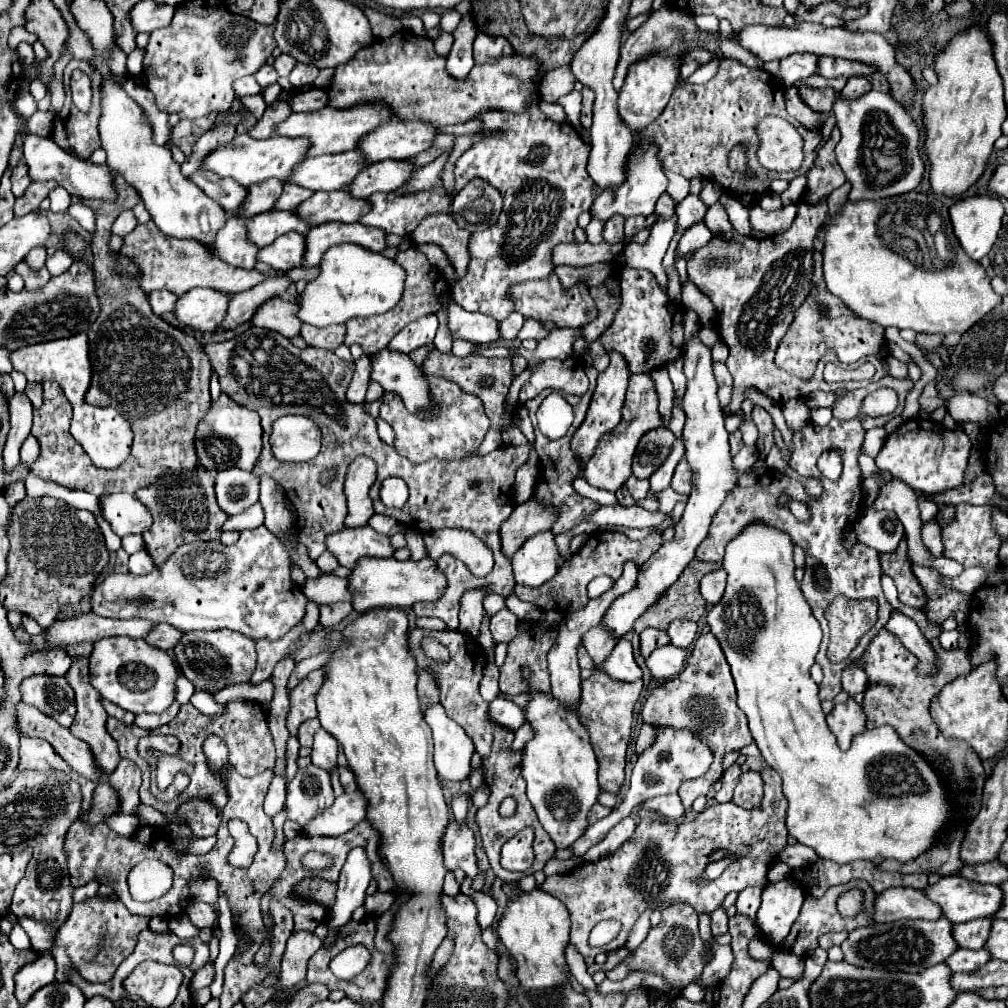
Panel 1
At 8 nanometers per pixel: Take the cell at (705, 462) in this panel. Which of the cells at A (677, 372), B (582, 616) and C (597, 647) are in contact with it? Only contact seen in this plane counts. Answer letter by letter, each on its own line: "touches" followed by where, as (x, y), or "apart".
A: touches (684, 375)
B: touches (620, 595)
C: touches (609, 632)

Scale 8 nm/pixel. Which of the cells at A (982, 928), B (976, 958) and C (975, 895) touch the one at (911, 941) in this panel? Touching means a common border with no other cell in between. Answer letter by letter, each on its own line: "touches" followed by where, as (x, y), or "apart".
A: touches (952, 936)
B: touches (950, 955)
C: touches (947, 919)

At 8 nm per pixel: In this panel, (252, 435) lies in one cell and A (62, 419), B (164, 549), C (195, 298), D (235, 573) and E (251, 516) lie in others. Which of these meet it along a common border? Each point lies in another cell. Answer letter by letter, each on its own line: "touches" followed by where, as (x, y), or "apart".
A: touches (195, 432)
B: touches (207, 467)
C: apart
D: apart
E: apart

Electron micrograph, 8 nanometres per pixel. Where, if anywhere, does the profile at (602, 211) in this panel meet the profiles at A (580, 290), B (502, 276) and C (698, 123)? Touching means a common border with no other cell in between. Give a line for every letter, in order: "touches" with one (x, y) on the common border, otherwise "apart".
A: apart
B: touches (592, 202)
C: touches (657, 151)

